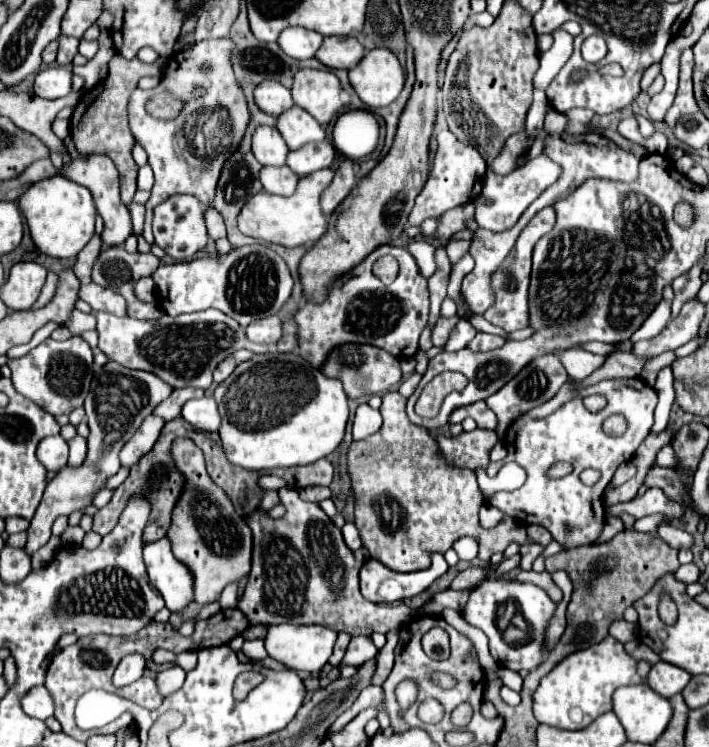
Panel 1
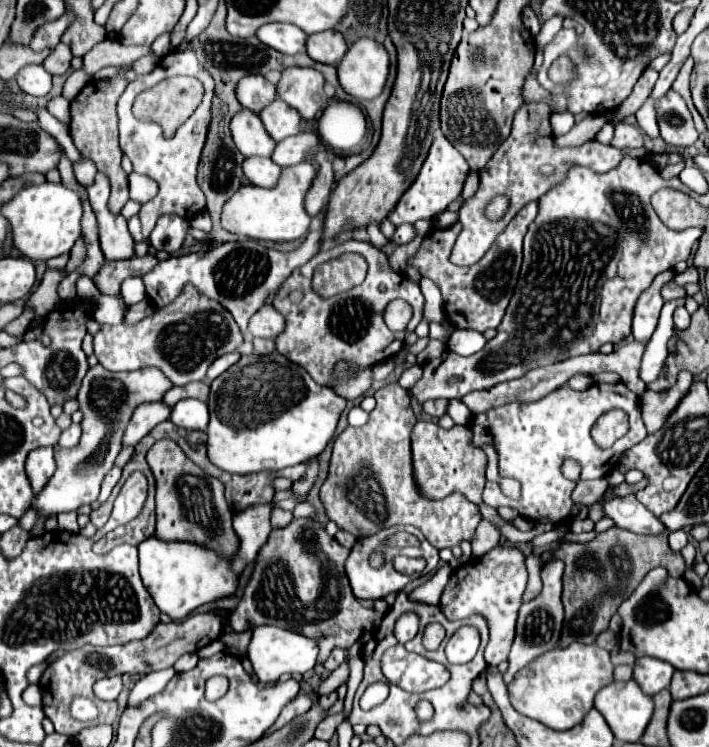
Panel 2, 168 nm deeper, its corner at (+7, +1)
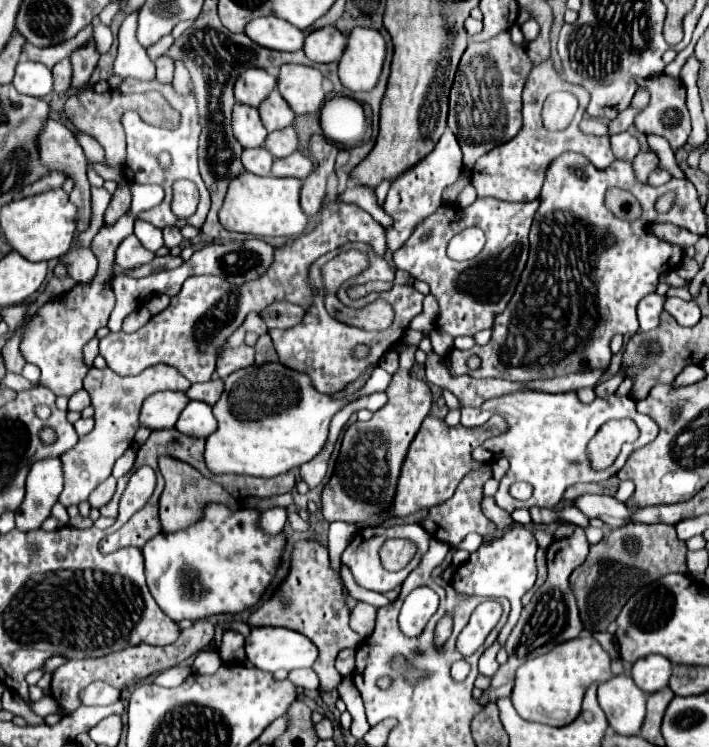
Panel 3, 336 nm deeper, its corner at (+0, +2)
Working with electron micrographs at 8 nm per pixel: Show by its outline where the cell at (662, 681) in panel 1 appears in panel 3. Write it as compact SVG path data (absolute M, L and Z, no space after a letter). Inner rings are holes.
M659 654L641 658L639 662L633 664L633 670L631 670L631 678L635 680L635 684L647 694L653 694L659 688L665 688L669 682L669 676L671 676L671 662Z

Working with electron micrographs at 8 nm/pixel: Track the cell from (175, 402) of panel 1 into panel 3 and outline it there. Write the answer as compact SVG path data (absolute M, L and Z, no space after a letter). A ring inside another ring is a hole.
M217 378L217 380L209 380L209 382L203 382L203 384L193 384L185 394L191 398L191 400L201 400L209 406L213 406L219 396L223 392L223 380Z

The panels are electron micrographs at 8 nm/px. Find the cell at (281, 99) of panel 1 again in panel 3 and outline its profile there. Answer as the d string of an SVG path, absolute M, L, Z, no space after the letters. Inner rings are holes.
M247 68L235 82L235 100L257 108L275 86L277 86L277 80L265 70Z

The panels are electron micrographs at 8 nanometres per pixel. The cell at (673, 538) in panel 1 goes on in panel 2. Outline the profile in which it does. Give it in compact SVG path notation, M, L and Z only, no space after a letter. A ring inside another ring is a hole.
M626 495L620 499L612 499L604 503L606 517L614 519L614 523L622 529L642 535L662 535L666 533L662 521L654 517L634 495Z

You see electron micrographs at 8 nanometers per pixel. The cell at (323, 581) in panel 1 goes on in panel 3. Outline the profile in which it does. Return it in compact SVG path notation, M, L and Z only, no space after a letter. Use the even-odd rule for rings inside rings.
M315 540L295 544L289 576L277 592L249 616L249 626L283 626L305 634L319 648L313 670L319 676L321 692L331 692L341 682L341 674L335 670L339 650L359 648L363 642L361 636L349 628L349 608L343 596L341 578L331 570L329 552Z

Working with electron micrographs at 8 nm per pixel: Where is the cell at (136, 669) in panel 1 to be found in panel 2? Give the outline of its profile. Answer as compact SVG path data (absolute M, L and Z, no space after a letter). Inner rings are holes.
M122 675L100 679L100 681L96 681L96 685L94 685L96 697L98 697L98 699L106 699L106 701L118 699L120 691L122 691Z

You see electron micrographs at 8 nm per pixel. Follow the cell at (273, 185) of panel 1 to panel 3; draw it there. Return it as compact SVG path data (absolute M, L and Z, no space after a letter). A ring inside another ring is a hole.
M247 148L243 150L241 160L247 172L253 172L257 176L271 176L273 156L265 148Z

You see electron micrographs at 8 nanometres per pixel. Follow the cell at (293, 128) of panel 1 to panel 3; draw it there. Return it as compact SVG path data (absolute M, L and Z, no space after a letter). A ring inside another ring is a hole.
M275 88L271 92L271 96L267 96L267 100L263 100L263 104L259 104L259 116L263 126L273 132L273 130L281 130L293 124L295 114L289 108L289 104L283 100L283 96L279 94L279 90Z

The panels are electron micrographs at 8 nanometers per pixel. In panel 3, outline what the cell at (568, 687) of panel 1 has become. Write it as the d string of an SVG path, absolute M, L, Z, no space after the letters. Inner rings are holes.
M581 636L557 644L551 652L519 666L511 694L513 706L523 720L549 726L567 726L579 716L585 690L593 682L607 682L613 676L609 662L609 654L593 636Z

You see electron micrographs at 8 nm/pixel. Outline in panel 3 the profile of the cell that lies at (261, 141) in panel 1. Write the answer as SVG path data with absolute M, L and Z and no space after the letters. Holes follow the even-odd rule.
M235 104L233 108L233 134L239 140L243 148L259 148L263 146L267 138L267 130L263 128L263 122L259 120L257 108L251 108L247 104Z

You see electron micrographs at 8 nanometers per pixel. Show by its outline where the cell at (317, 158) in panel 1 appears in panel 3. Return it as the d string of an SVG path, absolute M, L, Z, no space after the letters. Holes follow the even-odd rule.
M283 128L279 132L269 132L265 148L275 156L275 158L285 158L291 156L297 150L297 134L293 128Z

